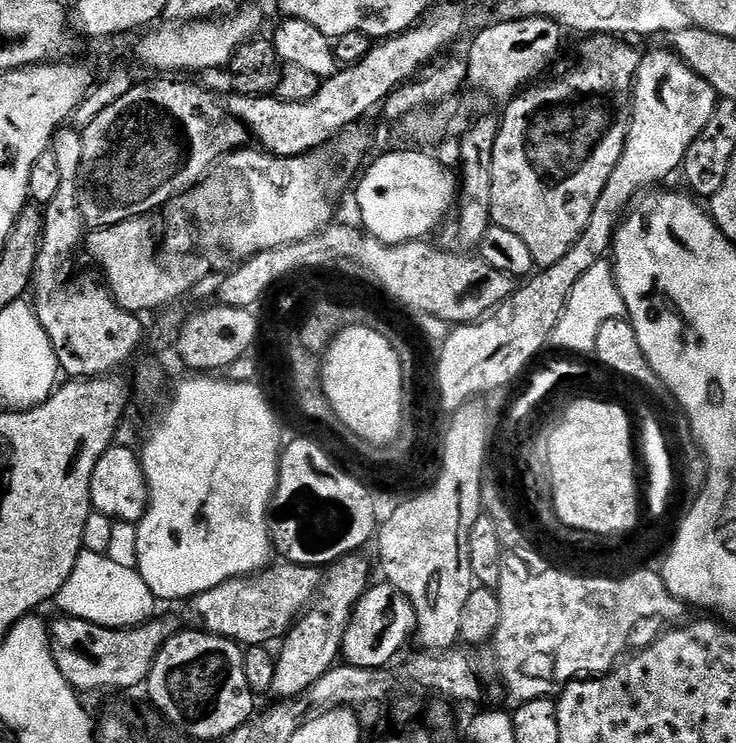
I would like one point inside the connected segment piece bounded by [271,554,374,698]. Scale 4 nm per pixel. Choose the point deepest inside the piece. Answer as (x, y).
(313, 645)

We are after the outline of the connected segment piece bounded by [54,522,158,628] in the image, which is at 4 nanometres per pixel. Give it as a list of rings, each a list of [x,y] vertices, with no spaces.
[[[114,523],[114,531],[110,537],[110,550],[107,554],[94,554],[81,551],[78,562],[74,562],[74,570],[70,570],[70,578],[58,590],[54,604],[58,606],[63,615],[76,616],[91,624],[97,624],[103,628],[137,628],[140,624],[146,624],[153,619],[152,612],[158,607],[156,595],[146,586],[146,582],[140,577],[136,569],[138,562],[138,530],[134,524]]]

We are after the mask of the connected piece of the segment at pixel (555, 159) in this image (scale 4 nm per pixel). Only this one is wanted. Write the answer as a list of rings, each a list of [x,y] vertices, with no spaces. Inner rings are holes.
[[[590,36],[583,42],[580,61],[569,72],[549,84],[529,87],[512,96],[496,129],[490,170],[492,224],[522,238],[537,269],[554,266],[578,242],[590,214],[594,214],[594,206],[598,206],[598,198],[602,198],[602,190],[606,190],[610,174],[614,174],[614,166],[618,166],[628,133],[630,97],[641,53],[614,36]]]

